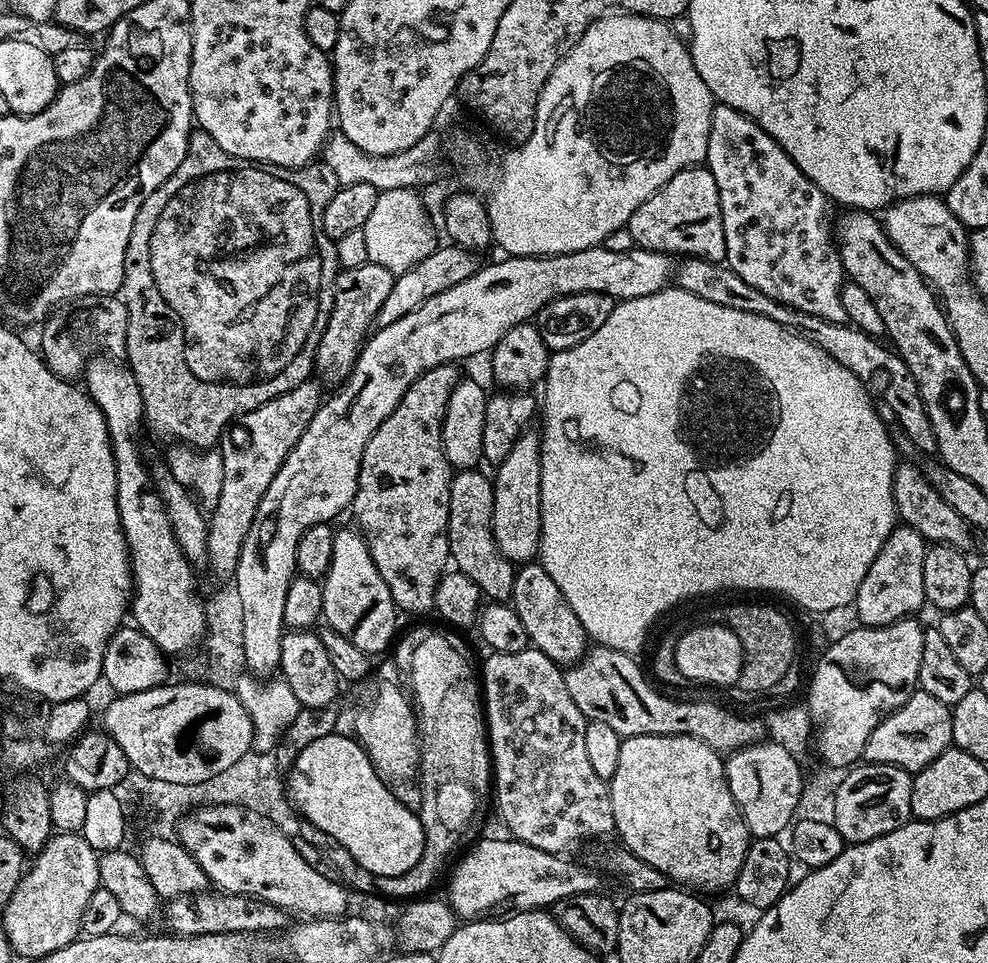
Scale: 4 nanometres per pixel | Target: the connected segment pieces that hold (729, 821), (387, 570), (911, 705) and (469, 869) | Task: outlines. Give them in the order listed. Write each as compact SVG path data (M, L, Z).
M630 736L621 739L618 770L614 770L610 781L615 835L620 836L619 843L677 885L692 890L705 888L708 892L731 889L738 878L738 870L742 870L750 833L734 802L734 794L730 794L724 765L721 753L693 736Z
M455 363L434 366L417 378L408 387L406 394L402 394L390 418L386 418L386 422L378 426L374 438L366 442L366 450L362 454L358 490L352 499L350 516L356 519L355 527L364 537L370 558L374 558L374 566L378 566L378 574L382 574L382 582L386 582L392 601L401 613L431 613L434 590L450 564L448 519L454 470L448 465L448 459L442 450L442 422L452 387L462 379L462 372L456 368L459 367Z
M919 690L912 693L912 696L901 708L894 710L880 723L870 734L870 742L866 742L863 759L870 764L889 764L905 768L910 774L921 772L926 765L934 762L938 754L942 754L952 744L952 710L949 705L938 702L934 694L926 694Z
M505 838L505 840L480 840L460 861L455 861L456 869L448 880L447 903L451 904L453 912L461 921L471 922L481 919L491 908L504 908L509 904L509 909L522 912L544 910L558 903L560 900L570 898L574 894L590 894L601 891L601 873L587 868L584 864L575 864L568 860L567 855L538 850L538 846L530 846L521 840Z

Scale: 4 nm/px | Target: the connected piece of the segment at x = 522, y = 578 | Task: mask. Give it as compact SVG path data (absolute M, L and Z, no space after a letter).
M529 562L516 568L510 603L518 618L522 618L522 626L526 626L529 645L546 654L546 658L561 666L571 666L584 657L590 647L588 635L582 622L578 622L578 614L570 610L570 602L562 598L562 590L558 590L554 578L546 574L543 564Z

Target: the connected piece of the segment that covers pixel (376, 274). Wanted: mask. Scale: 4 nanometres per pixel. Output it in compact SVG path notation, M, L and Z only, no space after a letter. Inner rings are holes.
M372 263L337 271L334 302L330 318L326 322L326 330L318 342L314 365L315 375L324 376L325 385L328 383L340 386L347 381L357 358L360 357L360 349L373 331L378 310L382 310L382 302L386 302L386 297L390 295L393 279L390 270Z

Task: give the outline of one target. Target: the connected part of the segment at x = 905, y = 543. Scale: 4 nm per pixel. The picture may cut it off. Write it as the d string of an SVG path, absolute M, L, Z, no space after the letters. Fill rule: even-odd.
M907 526L893 527L891 534L882 542L882 546L876 549L874 562L868 565L866 578L860 580L858 587L854 589L854 607L856 606L856 616L861 625L866 628L877 628L893 624L899 620L907 620L917 615L916 611L920 607L925 607L924 579L922 578L922 566L924 556L928 553L929 545L918 530Z

